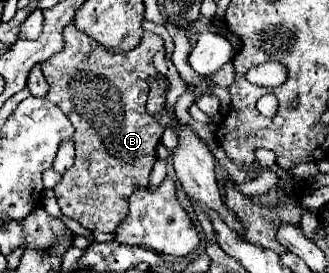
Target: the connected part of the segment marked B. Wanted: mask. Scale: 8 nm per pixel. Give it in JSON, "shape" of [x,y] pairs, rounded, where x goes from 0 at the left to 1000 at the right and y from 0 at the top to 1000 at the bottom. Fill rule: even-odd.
{"shape":[[[207,88],[195,103],[195,183],[140,227],[128,227],[134,286],[152,315],[140,366],[164,374],[225,454],[225,535],[231,535],[231,593],[225,608],[188,645],[182,674],[170,674],[164,711],[176,725],[182,769],[237,806],[267,842],[304,842],[304,850],[347,850],[353,821],[377,806],[377,777],[389,769],[389,718],[407,703],[407,689],[432,689],[450,674],[456,623],[474,593],[474,535],[492,513],[498,462],[474,440],[468,418],[444,403],[456,308],[450,286],[498,286],[468,249],[465,209],[495,172],[495,158],[462,158],[462,132],[450,117],[432,125],[432,147],[413,176],[389,190],[347,190],[334,176],[316,176],[286,139],[243,117],[225,88]]]}

